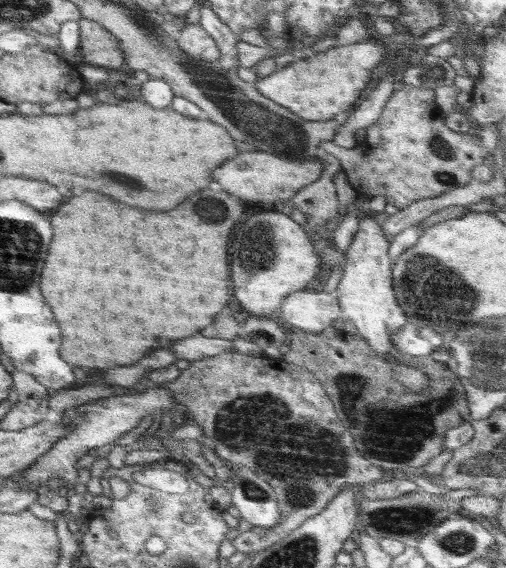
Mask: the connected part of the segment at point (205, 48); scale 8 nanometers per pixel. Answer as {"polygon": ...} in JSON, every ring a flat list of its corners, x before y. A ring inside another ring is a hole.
{"polygon":[[199,24,186,25,176,41,184,53,205,61,216,61,220,57,220,50,216,42]]}

